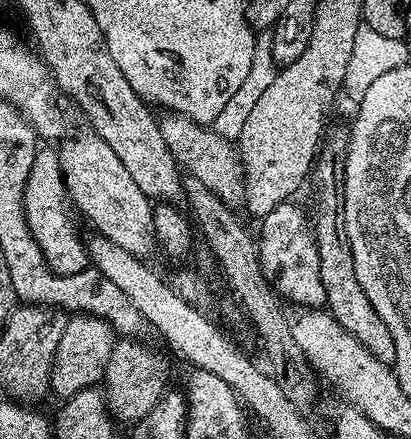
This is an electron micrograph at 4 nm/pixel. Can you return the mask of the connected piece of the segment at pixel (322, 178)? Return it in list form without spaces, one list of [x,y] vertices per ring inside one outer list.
[[[346,130],[339,131],[336,135],[328,134],[317,156],[317,162],[313,168],[313,183],[319,186],[319,204],[313,211],[313,232],[317,253],[321,257],[321,285],[325,285],[327,301],[326,310],[331,312],[338,323],[377,361],[388,365],[395,362],[395,346],[393,345],[393,333],[389,333],[389,325],[381,321],[381,317],[373,309],[369,297],[365,297],[365,289],[361,289],[361,281],[357,281],[357,269],[353,265],[353,253],[347,240],[347,236],[341,226],[343,214],[343,166],[347,160],[347,144],[349,135]]]

